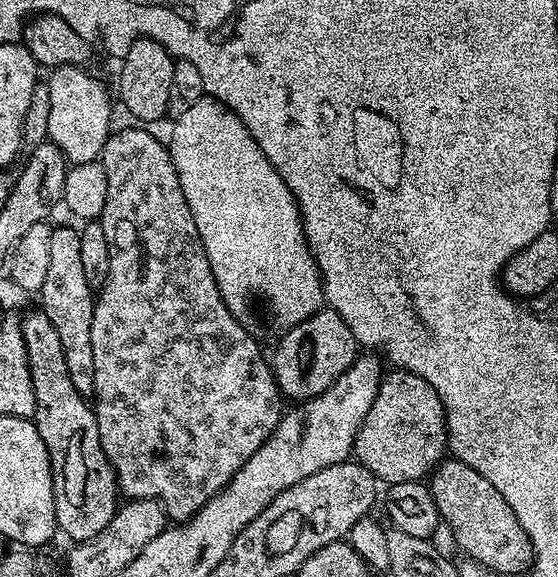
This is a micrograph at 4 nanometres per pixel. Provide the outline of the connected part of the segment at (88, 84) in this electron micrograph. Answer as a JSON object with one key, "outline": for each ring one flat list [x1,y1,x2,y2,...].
{"outline":[[76,65,57,67,47,80,50,89,50,121,47,138,64,152,69,164,94,163,101,158,112,123,112,103,108,91,92,75]]}

